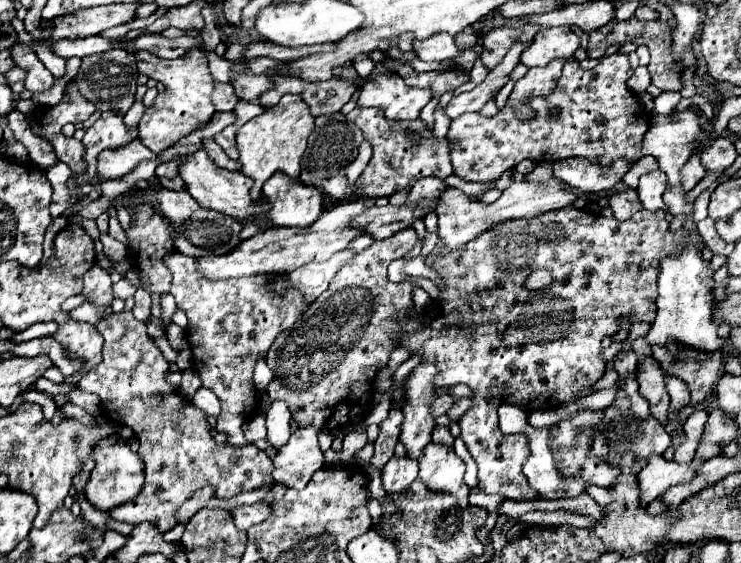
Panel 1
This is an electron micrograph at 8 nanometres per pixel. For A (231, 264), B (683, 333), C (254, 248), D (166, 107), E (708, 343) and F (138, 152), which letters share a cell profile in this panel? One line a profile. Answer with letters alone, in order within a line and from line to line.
A C
B E
D
F

